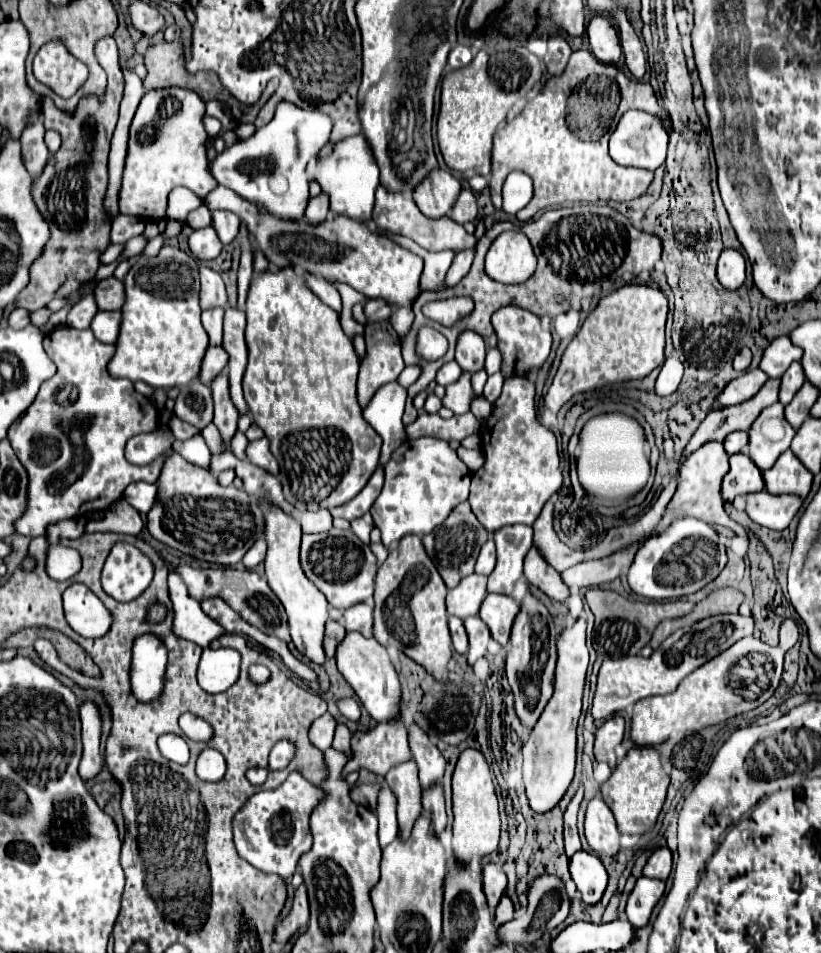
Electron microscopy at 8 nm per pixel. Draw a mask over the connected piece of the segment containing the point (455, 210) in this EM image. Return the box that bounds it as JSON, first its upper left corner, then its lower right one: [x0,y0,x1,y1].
[449,188,477,224]

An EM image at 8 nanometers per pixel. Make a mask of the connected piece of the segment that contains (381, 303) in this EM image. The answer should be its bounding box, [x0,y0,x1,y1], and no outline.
[363,298,393,322]

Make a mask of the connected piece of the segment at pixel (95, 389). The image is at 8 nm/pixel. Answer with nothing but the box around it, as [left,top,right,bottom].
[9,326,175,538]

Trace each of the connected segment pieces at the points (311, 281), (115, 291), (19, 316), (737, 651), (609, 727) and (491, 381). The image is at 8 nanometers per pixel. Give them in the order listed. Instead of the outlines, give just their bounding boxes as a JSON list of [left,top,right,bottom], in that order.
[[303,274,343,314],[93,276,125,310],[7,308,31,330],[631,636,785,746],[595,716,625,768],[483,374,504,402]]

